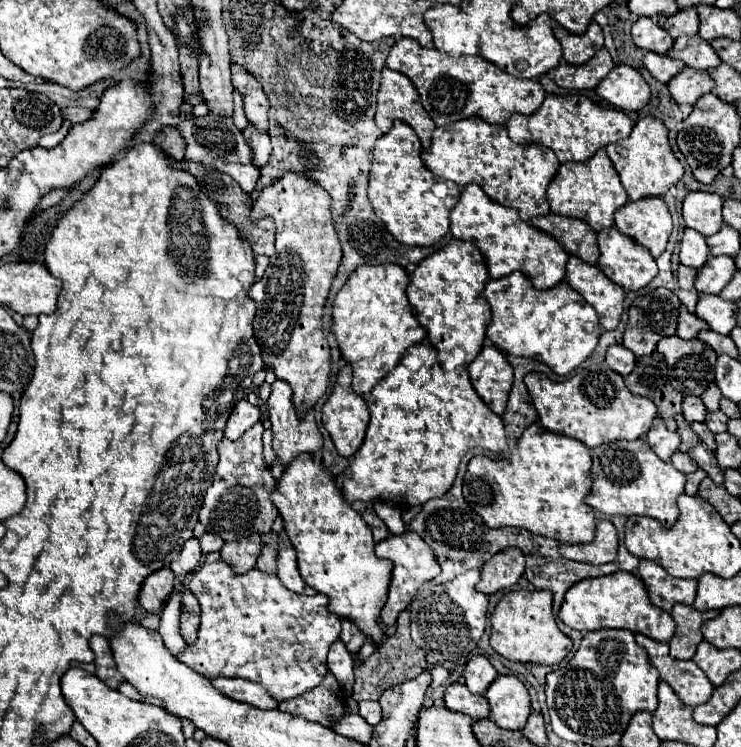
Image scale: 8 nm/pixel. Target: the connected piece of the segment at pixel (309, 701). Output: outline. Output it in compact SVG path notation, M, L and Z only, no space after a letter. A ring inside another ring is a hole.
M328 673L316 689L306 691L304 695L294 697L290 701L282 701L278 709L294 717L304 717L308 721L332 727L338 719L344 717L344 701L338 699L338 695L340 695L338 681L332 673Z

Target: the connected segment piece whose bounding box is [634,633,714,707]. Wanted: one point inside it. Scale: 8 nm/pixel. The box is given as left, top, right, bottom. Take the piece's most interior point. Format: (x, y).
(687, 679)

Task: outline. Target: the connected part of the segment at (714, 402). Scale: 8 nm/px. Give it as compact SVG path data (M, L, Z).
M710 383L710 387L702 393L704 407L706 407L708 411L718 411L718 401L720 401L720 397L722 397L722 393L720 393L718 385L716 385L716 383Z

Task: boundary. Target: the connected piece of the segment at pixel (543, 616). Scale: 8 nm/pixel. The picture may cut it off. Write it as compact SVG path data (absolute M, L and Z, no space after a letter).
M510 591L506 593L492 617L492 633L490 645L492 649L506 657L508 661L520 663L538 663L538 665L556 665L560 663L572 649L572 641L558 629L552 613L552 593L550 591Z

